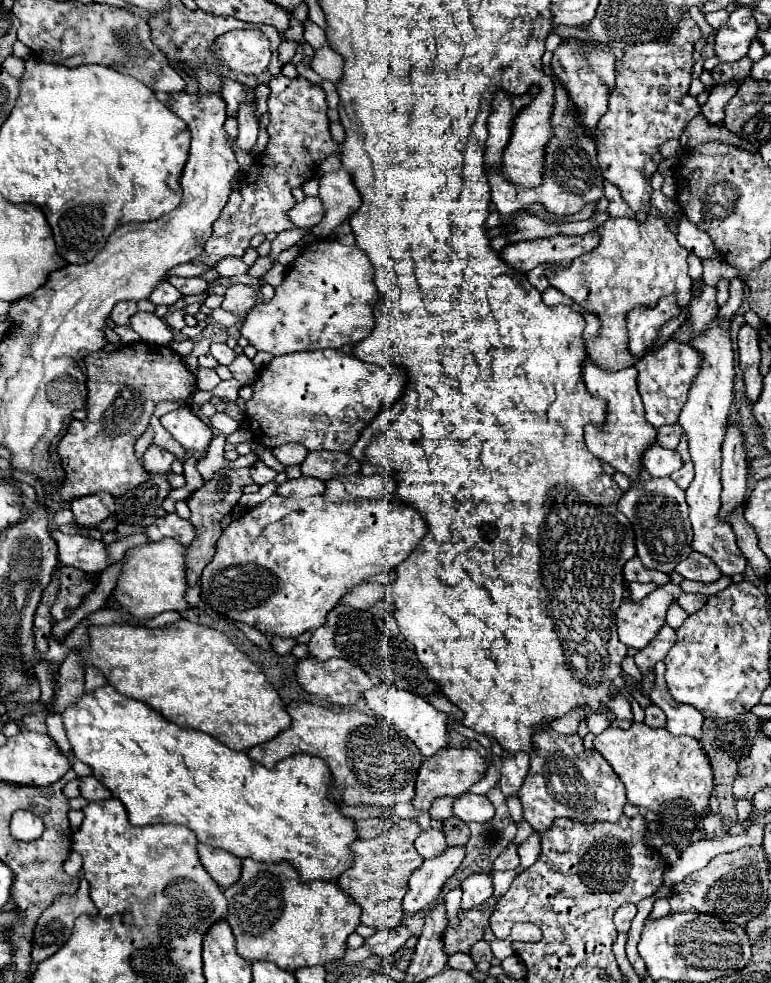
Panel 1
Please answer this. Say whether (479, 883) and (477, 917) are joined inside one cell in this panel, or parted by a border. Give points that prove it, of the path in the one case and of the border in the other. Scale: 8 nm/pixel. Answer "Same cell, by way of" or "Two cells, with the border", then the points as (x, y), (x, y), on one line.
Two cells, with the border (461, 908), (464, 912), (468, 912), (493, 896)

